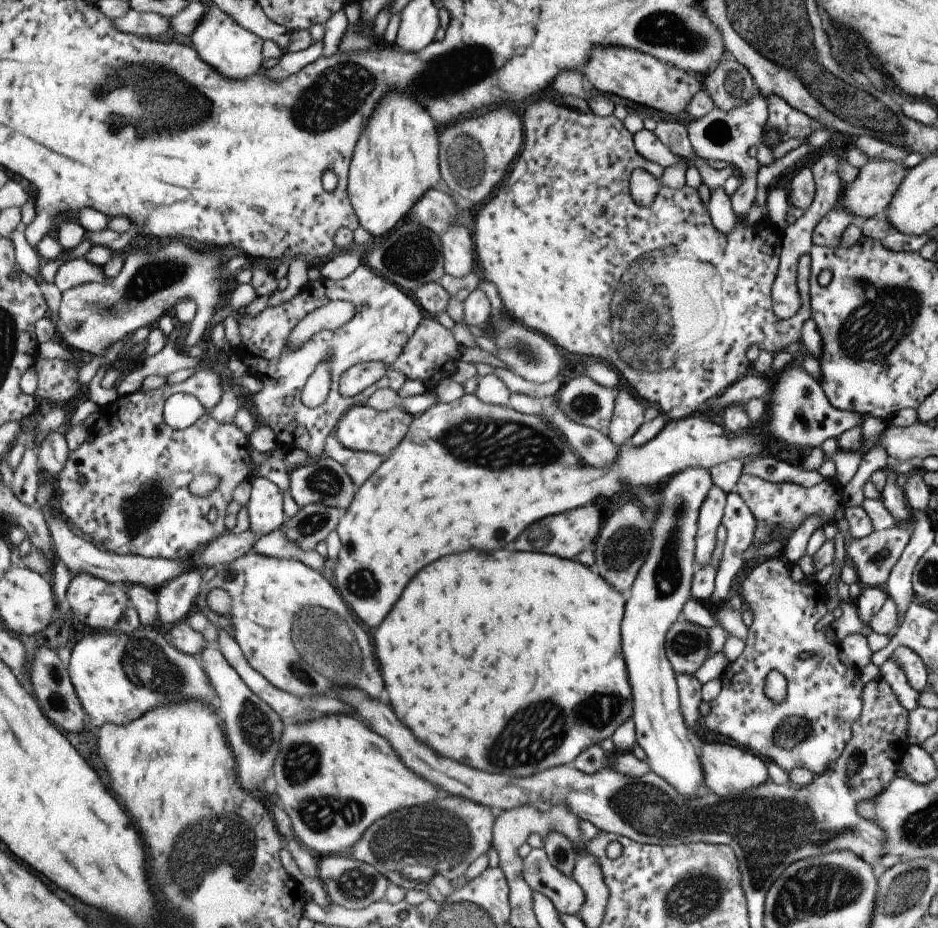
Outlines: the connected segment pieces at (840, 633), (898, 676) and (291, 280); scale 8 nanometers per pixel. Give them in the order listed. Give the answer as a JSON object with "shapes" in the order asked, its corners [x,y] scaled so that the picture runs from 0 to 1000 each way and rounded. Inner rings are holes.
{"shapes":[[[[897,647],[897,649],[894,649],[894,655],[899,657],[899,662],[880,677],[880,688],[882,688],[886,694],[892,696],[892,692],[899,692],[899,688],[905,685],[905,683],[918,683],[918,685],[922,685],[922,688],[929,683],[929,677],[918,672],[909,649],[899,649],[899,647]]],[[[948,709],[948,711],[937,720],[937,731],[948,737],[948,741],[952,744],[952,748],[956,750],[956,754],[963,759],[963,763],[965,763],[967,767],[971,767],[971,765],[978,763],[978,750],[980,750],[980,746],[975,746],[975,744],[971,741],[971,737],[967,735],[967,731],[965,731],[965,726],[963,726],[963,720],[961,720],[956,713],[952,713],[952,711]]],[[[312,278],[308,284],[308,291],[304,295],[306,300],[306,310],[304,315],[295,315],[289,319],[287,323],[287,332],[297,332],[304,325],[310,325],[314,319],[319,319],[319,315],[323,315],[332,304],[329,304],[329,282],[323,278]]]]}

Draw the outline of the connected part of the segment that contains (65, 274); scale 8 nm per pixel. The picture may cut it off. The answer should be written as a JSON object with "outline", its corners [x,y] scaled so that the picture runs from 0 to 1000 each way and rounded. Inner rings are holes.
{"outline":[[[76,278],[71,280],[59,295],[59,306],[69,315],[88,308],[88,306],[112,306],[114,295],[112,289],[97,284],[93,278]]]}

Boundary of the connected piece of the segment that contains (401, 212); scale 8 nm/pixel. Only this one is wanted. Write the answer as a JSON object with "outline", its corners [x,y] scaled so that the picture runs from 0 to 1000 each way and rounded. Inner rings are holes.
{"outline":[[[415,99],[396,125],[391,142],[387,142],[383,159],[378,162],[372,194],[374,218],[378,220],[378,228],[383,231],[387,248],[391,248],[396,254],[406,254],[410,259],[430,235],[436,237],[440,224],[455,211],[455,207],[459,207],[459,203],[470,196],[470,140],[462,129],[464,127],[451,112],[428,99]]]}

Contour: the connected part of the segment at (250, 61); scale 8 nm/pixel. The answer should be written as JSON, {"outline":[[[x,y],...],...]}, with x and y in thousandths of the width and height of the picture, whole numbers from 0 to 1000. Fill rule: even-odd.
{"outline":[[[223,2],[223,13],[221,17],[214,22],[210,34],[204,39],[206,50],[212,54],[214,63],[219,67],[223,67],[227,73],[231,73],[236,80],[240,80],[244,86],[261,86],[270,80],[274,80],[280,71],[280,63],[283,63],[283,43],[278,39],[274,39],[272,34],[259,30],[257,26],[253,26],[242,13],[238,13],[233,6]]]}

